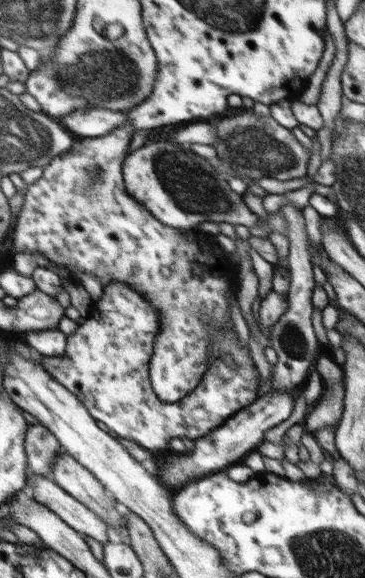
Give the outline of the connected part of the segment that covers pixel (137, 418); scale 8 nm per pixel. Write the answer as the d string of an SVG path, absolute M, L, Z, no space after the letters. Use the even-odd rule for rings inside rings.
M115 281L104 286L103 295L93 302L91 314L77 330L66 336L65 353L62 356L43 356L42 366L83 403L87 412L115 432L122 439L129 439L153 452L169 452L169 440L191 438L195 441L206 437L240 410L257 399L259 374L247 350L241 346L233 327L222 327L222 323L204 321L208 329L208 340L212 349L210 366L199 385L180 401L173 404L160 403L150 382L149 364L153 355L153 344L160 330L158 311L130 285Z

